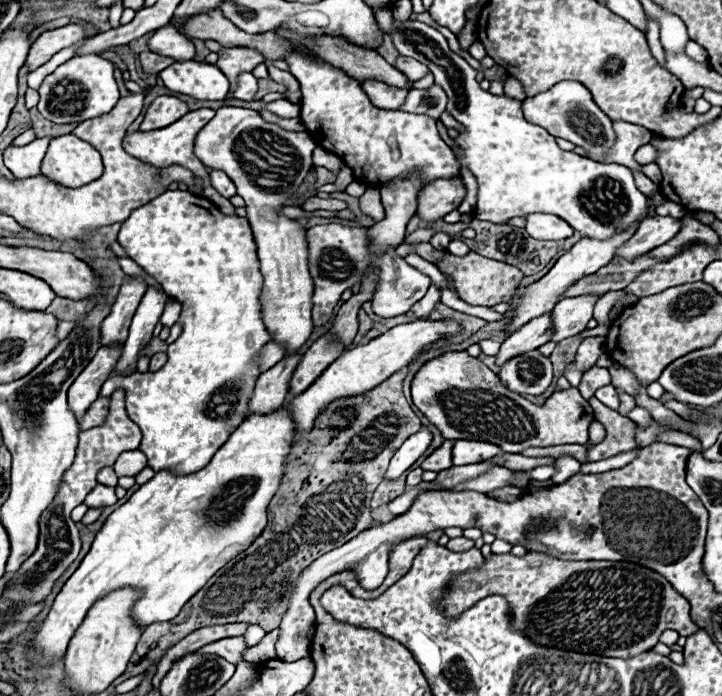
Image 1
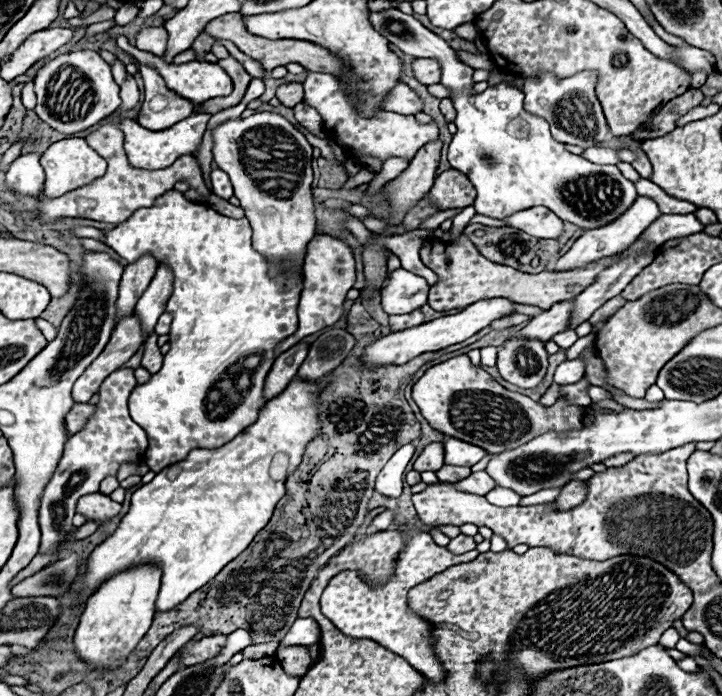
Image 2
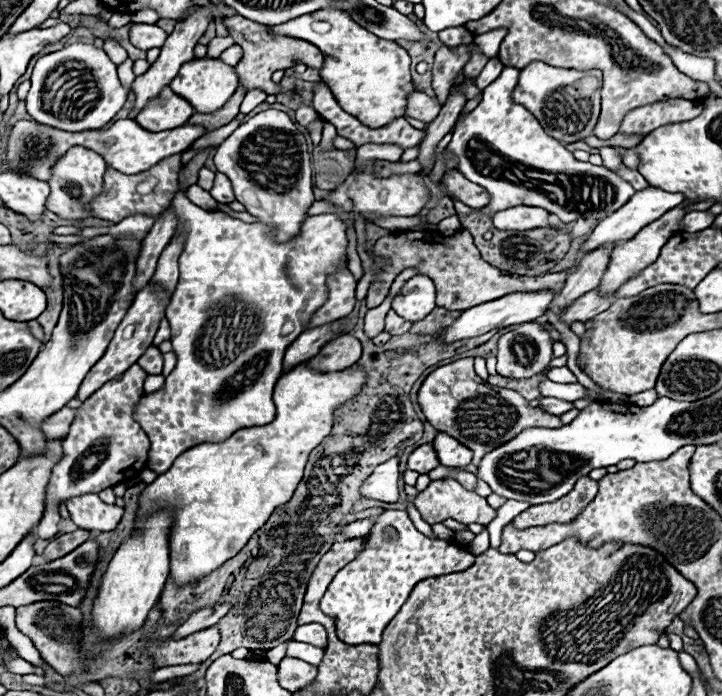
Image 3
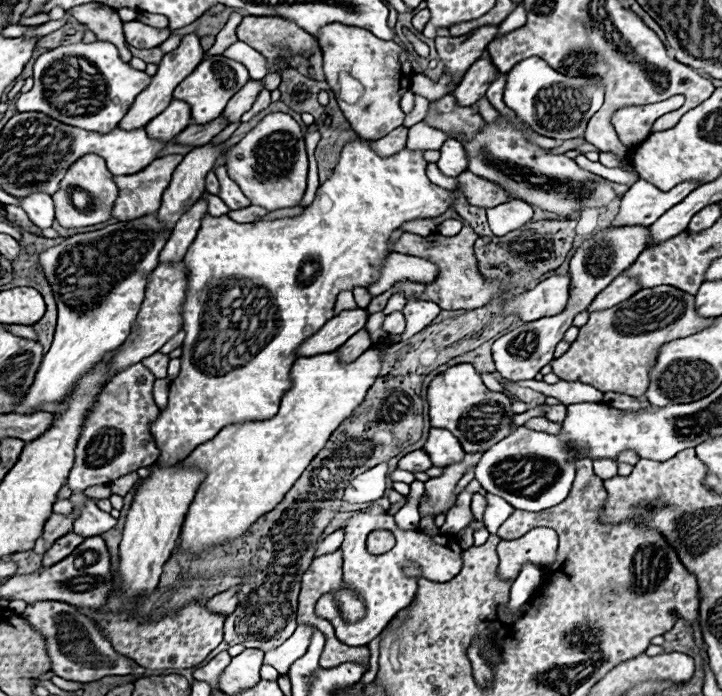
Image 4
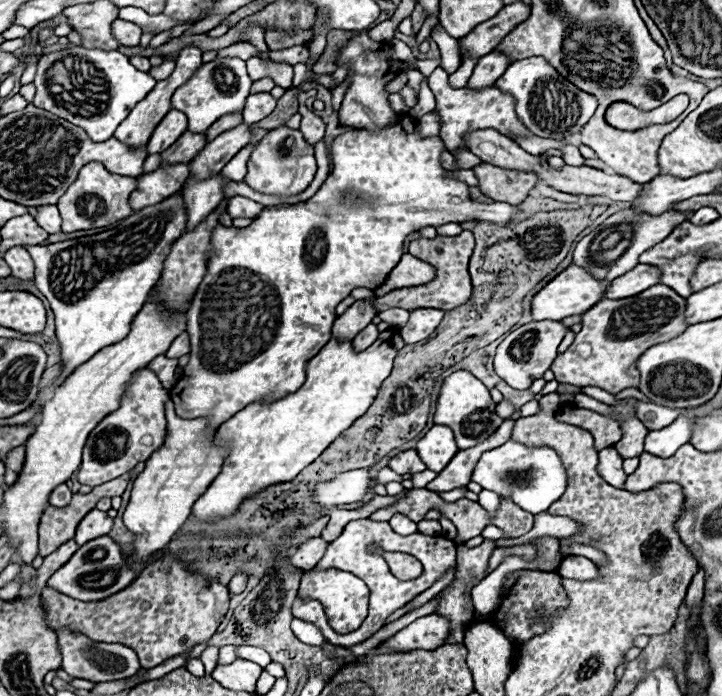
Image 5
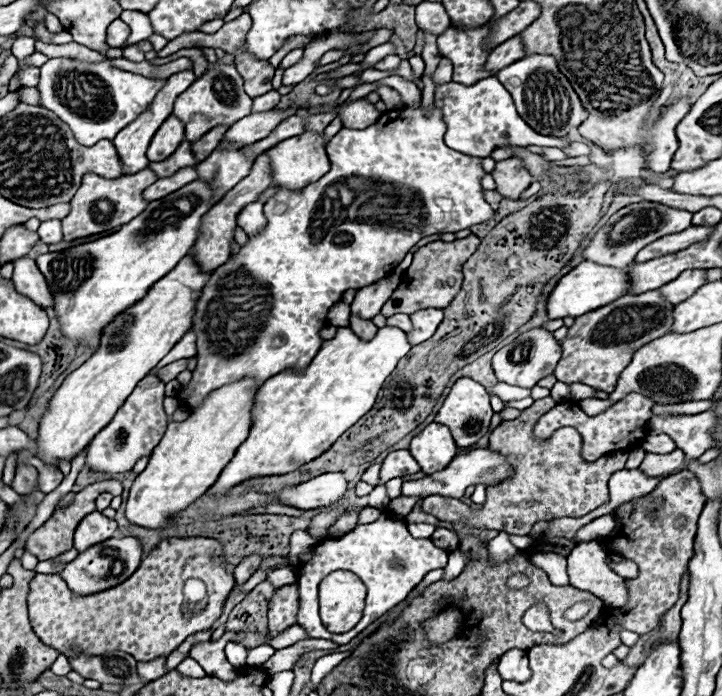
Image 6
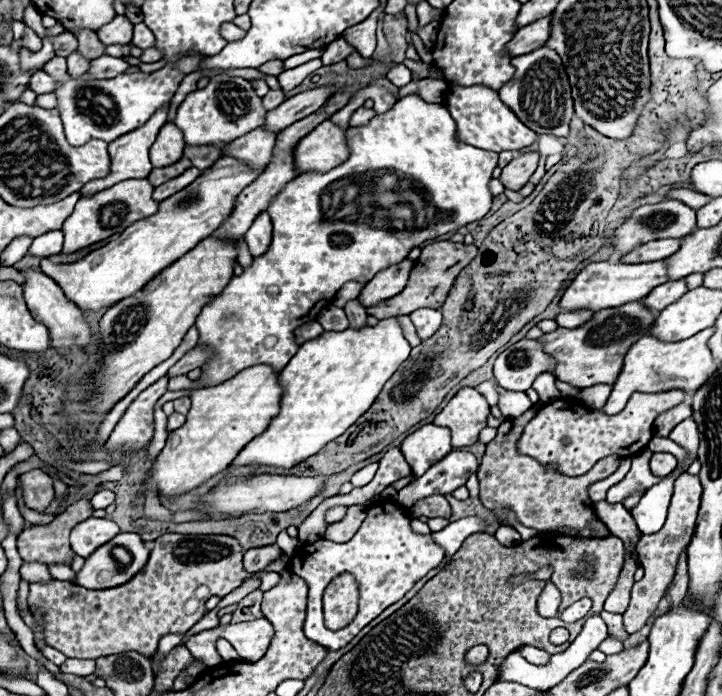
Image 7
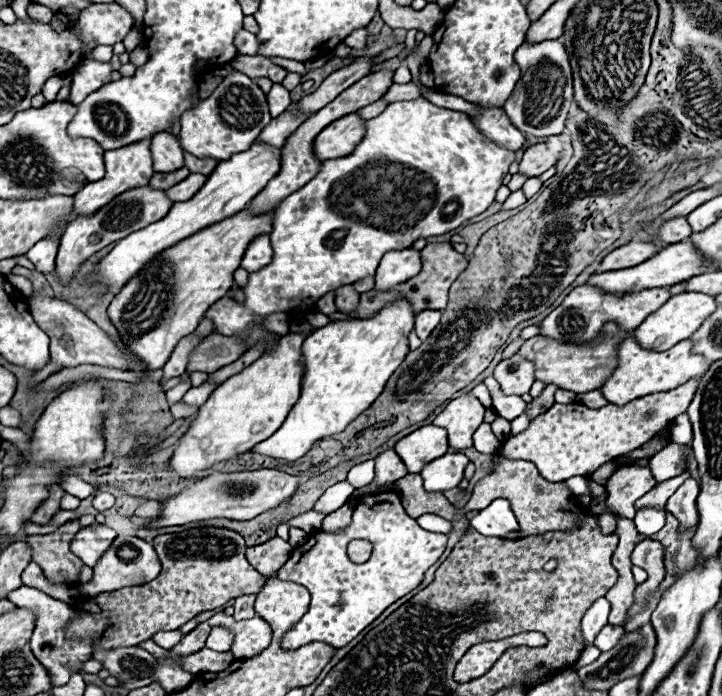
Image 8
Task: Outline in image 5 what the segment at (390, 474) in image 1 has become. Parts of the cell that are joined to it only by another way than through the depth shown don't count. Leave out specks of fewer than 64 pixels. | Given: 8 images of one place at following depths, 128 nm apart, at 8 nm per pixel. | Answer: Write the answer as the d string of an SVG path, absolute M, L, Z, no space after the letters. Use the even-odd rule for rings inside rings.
M348 470L332 480L316 484L312 502L324 508L358 502L362 500L364 494L368 494L370 484L372 484L372 476L368 470Z

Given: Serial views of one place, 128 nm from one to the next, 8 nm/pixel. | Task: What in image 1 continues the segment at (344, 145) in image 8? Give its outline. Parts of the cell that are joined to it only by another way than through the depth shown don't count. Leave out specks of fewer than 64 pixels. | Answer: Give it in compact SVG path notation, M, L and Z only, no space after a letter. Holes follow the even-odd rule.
M218 108L216 116L196 136L194 152L208 166L226 172L236 184L238 196L246 202L248 220L258 246L260 270L264 276L262 310L264 324L274 334L274 342L286 346L286 354L296 352L312 334L312 278L308 272L306 226L280 214L284 202L300 188L312 168L316 140L308 132L290 132L266 122L258 112L244 108Z

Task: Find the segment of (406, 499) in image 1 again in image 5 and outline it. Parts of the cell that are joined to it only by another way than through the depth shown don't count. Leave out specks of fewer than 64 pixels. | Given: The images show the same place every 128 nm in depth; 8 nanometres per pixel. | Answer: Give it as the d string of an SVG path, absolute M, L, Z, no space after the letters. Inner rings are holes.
M308 538L298 546L298 550L288 560L290 564L296 564L302 570L312 570L318 564L318 560L324 556L322 552L326 550L326 546L328 544L322 538Z

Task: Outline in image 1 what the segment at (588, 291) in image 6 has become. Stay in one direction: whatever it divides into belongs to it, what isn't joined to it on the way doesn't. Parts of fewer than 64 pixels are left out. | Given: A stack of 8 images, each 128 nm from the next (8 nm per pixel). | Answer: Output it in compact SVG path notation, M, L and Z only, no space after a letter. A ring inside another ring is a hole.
M414 320L408 324L398 324L394 328L390 328L388 332L380 334L378 338L370 340L368 344L360 344L348 352L344 352L344 356L340 356L336 362L330 364L330 368L326 368L312 384L312 388L306 388L300 396L296 396L290 404L288 410L296 422L296 432L298 436L304 432L310 432L316 416L320 414L320 410L324 408L324 404L330 404L332 400L340 398L340 396L354 396L360 392L368 392L368 388L374 388L376 384L384 382L388 376L392 376L392 372L408 366L424 348L432 346L434 342L442 340L442 338L450 338L462 332L462 326L452 320Z

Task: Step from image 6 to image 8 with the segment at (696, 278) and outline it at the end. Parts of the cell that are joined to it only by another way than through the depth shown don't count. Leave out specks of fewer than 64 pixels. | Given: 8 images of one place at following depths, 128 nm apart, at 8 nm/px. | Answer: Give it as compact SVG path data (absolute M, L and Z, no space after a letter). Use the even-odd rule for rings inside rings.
M584 284L574 288L564 298L564 302L540 322L540 336L566 342L566 344L598 344L602 338L600 332L606 322L616 322L622 330L630 332L640 326L640 322L648 316L648 312L654 312L656 308L660 308L660 304L664 304L664 300L668 298L670 294L666 288L650 288L650 290L624 292L620 296L614 296L596 286Z

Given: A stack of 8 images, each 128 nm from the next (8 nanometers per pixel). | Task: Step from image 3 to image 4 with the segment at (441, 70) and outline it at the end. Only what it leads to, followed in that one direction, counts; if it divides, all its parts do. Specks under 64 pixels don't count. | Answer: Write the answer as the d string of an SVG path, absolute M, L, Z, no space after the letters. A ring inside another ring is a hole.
M484 26L472 32L466 42L464 36L458 38L436 38L436 50L440 60L444 62L444 72L452 74L456 80L464 76L464 72L482 56L486 46L496 38L496 26Z

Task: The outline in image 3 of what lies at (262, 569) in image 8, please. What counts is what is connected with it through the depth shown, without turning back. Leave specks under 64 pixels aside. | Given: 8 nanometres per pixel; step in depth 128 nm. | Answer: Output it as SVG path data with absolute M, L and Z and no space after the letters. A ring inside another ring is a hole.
M214 604L210 608L202 608L198 612L194 612L176 632L174 632L174 638L184 638L196 630L204 630L204 628L210 628L214 624L218 624L220 618L224 618L228 614L228 610L232 608L232 604Z

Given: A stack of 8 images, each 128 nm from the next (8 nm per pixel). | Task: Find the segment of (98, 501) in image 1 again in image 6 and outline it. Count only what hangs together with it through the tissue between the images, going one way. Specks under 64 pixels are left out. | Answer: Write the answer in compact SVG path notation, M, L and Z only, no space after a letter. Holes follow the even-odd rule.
M92 512L88 514L84 520L80 520L76 532L74 532L74 548L78 552L84 552L86 548L94 546L94 544L100 544L108 538L114 536L116 532L116 522L102 516L100 512Z

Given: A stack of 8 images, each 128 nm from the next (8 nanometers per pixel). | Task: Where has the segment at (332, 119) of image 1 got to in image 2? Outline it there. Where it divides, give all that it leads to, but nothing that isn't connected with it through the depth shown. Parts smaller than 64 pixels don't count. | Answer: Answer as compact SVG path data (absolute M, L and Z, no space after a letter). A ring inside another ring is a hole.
M308 72L304 84L304 102L318 110L318 114L324 120L324 132L332 138L340 138L344 142L344 148L350 154L364 154L374 156L380 160L386 160L390 156L400 158L412 158L424 144L438 138L438 126L436 122L430 124L418 124L414 116L402 116L396 112L378 112L374 118L362 118L356 114L352 98L340 90L340 82L332 74L318 74Z

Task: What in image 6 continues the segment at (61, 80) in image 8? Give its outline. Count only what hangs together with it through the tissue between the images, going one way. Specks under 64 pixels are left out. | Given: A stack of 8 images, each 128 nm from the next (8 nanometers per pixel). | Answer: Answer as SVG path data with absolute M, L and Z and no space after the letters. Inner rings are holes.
M22 68L20 70L20 82L26 88L36 88L40 82L40 70L38 68Z

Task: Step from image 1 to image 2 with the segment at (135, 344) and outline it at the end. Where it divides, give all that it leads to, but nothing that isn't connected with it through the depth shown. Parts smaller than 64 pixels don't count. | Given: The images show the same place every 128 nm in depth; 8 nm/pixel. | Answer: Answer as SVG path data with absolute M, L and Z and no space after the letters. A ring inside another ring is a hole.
M160 264L150 286L136 304L136 314L142 322L146 336L154 332L158 316L164 312L164 304L168 302L170 294L172 294L172 270L166 264Z

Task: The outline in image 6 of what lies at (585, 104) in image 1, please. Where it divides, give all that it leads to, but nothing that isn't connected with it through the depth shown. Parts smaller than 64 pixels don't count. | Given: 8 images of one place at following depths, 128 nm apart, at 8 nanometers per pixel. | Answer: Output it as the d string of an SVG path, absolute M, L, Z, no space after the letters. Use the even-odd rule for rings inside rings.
M530 54L514 64L502 68L496 78L504 84L504 88L514 98L518 114L540 134L564 138L570 128L576 128L586 118L586 110L582 108L574 88L568 84L564 74L558 70L556 58L550 54Z

